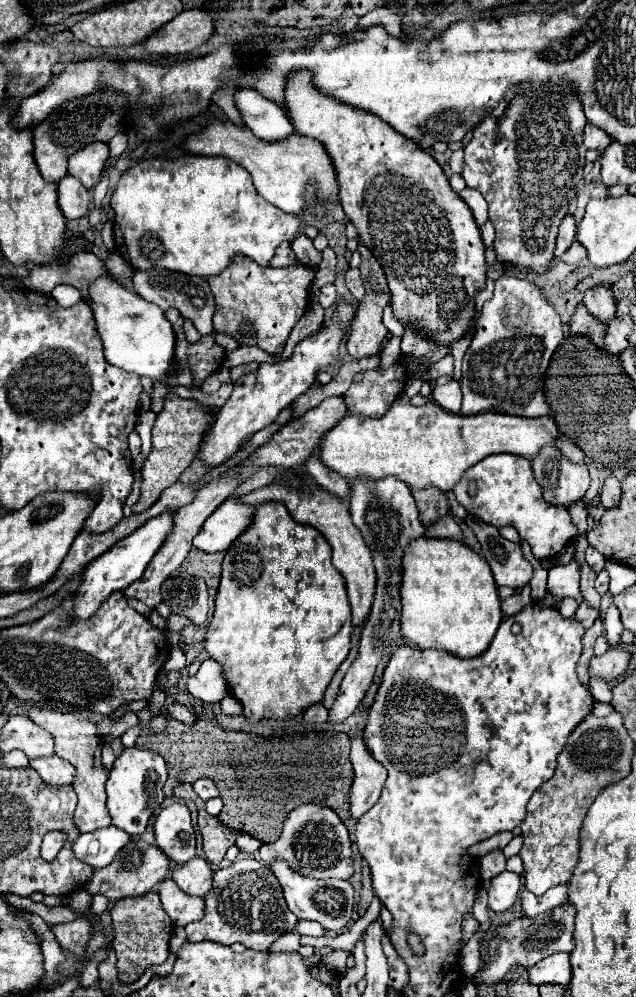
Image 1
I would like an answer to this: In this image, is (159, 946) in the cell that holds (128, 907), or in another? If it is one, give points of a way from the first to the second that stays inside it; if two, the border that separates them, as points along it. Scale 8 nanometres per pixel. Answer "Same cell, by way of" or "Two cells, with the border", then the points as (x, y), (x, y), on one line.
Same cell, by way of (155, 940)

